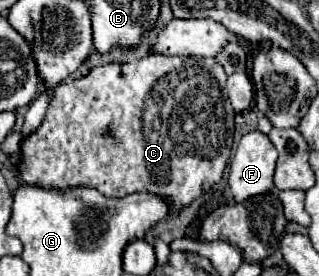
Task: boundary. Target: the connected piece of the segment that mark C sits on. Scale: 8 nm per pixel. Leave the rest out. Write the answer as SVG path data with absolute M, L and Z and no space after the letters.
M149 55L129 63L107 63L85 77L61 83L41 127L23 139L19 171L25 185L41 189L93 187L105 197L153 193L179 213L221 181L233 143L235 113L225 89L227 75L215 59Z

